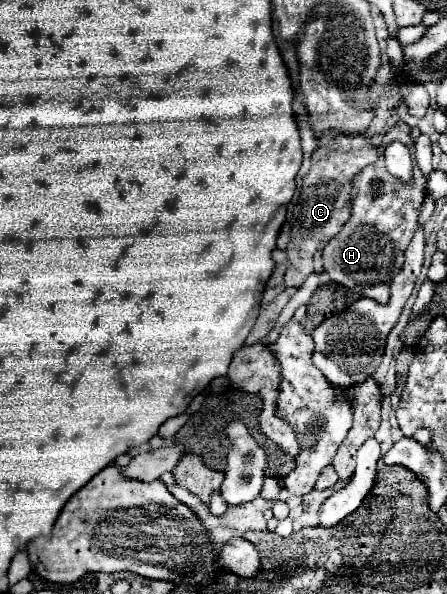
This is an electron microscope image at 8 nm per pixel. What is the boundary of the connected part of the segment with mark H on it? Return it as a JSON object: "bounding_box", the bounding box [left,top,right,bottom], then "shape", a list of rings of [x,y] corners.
{"bounding_box":[322,122,426,304],"shape":[[[404,122],[388,130],[378,148],[378,162],[366,166],[352,182],[354,188],[350,220],[344,224],[344,230],[340,230],[340,234],[336,234],[322,250],[322,266],[330,282],[340,284],[360,296],[368,296],[380,304],[386,304],[390,298],[390,282],[404,264],[404,250],[418,228],[418,208],[426,196],[426,178],[418,166],[412,170],[412,184],[400,182],[386,170],[382,152],[394,140],[414,148],[414,142],[410,140],[410,128]]]}

